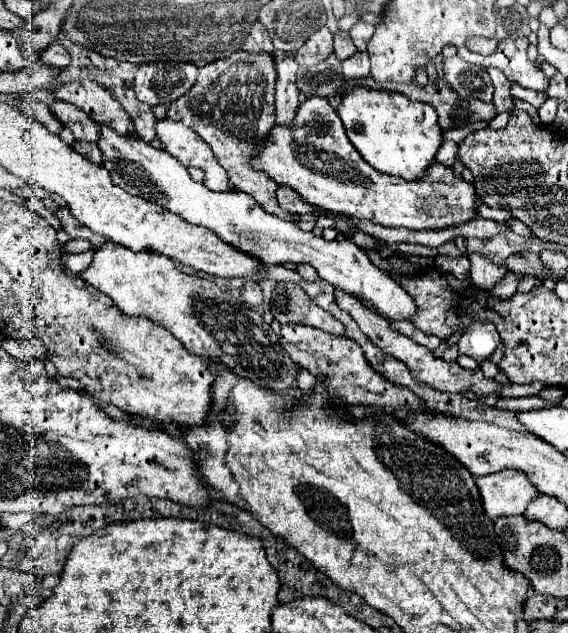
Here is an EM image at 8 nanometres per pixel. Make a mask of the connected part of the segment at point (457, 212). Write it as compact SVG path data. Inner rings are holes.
M311 96L301 102L291 126L275 126L253 164L277 184L295 188L303 200L317 208L351 214L381 226L441 230L479 218L481 198L473 182L467 182L441 162L433 162L421 180L401 180L399 176L375 172L349 142L331 102L321 100L321 96Z

